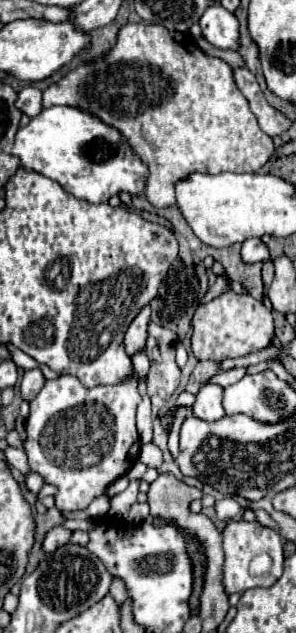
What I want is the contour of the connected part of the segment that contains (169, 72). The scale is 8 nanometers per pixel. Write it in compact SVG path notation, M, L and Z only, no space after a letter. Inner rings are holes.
M127 24L119 30L117 36L117 44L113 46L113 50L107 52L107 56L101 62L93 62L93 64L83 64L79 68L75 68L73 72L69 72L65 78L61 78L57 84L49 86L43 92L43 106L79 106L83 110L89 110L91 114L99 116L103 122L111 124L113 128L119 128L119 132L123 132L123 136L127 138L127 142L131 144L131 148L137 152L137 156L149 166L149 180L147 180L147 192L145 198L155 206L155 208L171 208L175 206L175 184L179 180L189 178L193 172L203 172L203 174L219 174L219 172L257 172L265 166L265 162L271 158L273 154L273 140L259 128L255 114L249 108L247 98L241 94L241 90L235 86L235 78L233 78L233 68L223 62L221 58L213 58L207 56L193 40L189 34L181 34L181 32L171 32L167 28L163 28L161 24Z

